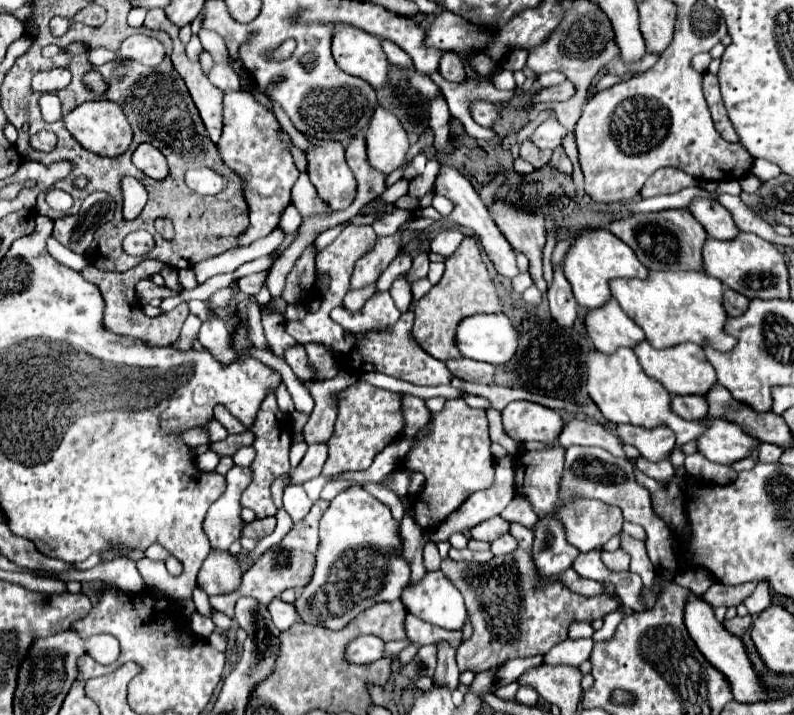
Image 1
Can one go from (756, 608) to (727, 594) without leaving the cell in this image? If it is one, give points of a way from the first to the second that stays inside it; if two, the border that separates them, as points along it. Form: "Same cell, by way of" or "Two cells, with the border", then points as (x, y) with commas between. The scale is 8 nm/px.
Two cells, with the border (744, 603), (749, 598), (749, 595), (753, 594), (753, 591), (755, 591), (757, 585), (759, 585), (759, 583), (762, 583), (763, 581)

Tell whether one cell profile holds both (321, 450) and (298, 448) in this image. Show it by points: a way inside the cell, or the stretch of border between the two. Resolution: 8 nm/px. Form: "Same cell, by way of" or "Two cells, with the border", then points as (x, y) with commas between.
Two cells, with the border (291, 469), (297, 467), (297, 465), (299, 465), (299, 463), (303, 460), (303, 457), (307, 452), (308, 446)

